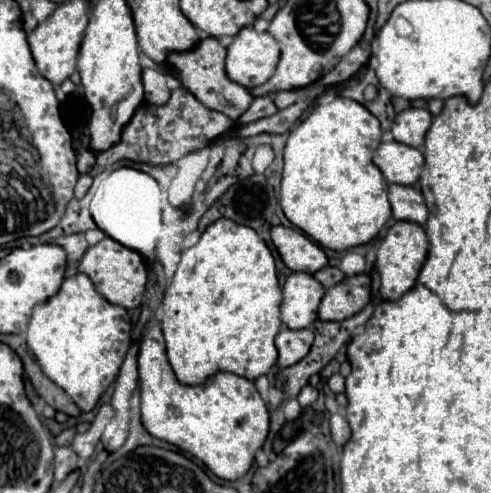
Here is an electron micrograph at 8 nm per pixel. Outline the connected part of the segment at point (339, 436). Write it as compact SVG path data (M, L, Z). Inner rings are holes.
M332 414L332 418L330 418L330 436L332 436L332 440L338 446L342 446L342 444L348 442L348 438L350 438L350 426L348 426L348 420L344 416Z

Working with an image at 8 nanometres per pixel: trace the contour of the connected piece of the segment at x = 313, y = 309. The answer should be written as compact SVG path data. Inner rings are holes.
M294 272L284 282L284 302L280 320L292 328L308 328L318 318L318 306L324 296L324 286L308 272Z

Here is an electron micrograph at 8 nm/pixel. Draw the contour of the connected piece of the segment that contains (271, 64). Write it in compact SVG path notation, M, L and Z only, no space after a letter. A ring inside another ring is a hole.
M242 28L226 48L226 74L244 88L264 84L276 70L280 50L268 32Z

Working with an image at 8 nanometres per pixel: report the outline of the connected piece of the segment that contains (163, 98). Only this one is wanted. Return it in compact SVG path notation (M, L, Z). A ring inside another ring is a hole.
M146 68L142 72L142 82L144 82L144 98L150 102L150 104L164 104L168 102L170 98L170 88L166 84L166 72L164 70L150 70Z

